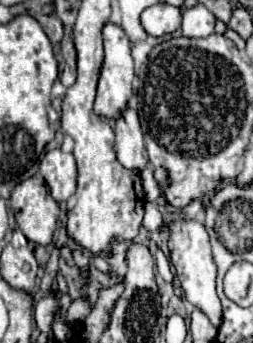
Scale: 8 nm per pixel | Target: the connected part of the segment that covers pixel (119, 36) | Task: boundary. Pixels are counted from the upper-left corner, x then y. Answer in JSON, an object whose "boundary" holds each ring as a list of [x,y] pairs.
{"boundary":[[[106,22],[104,30],[102,30],[102,38],[104,38],[104,62],[100,68],[100,80],[98,80],[94,110],[96,110],[96,114],[106,116],[106,118],[118,118],[122,108],[128,104],[128,98],[132,96],[134,62],[130,56],[130,40],[126,38],[124,30],[112,22]]]}

